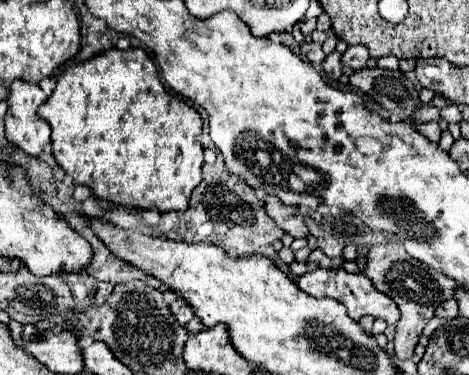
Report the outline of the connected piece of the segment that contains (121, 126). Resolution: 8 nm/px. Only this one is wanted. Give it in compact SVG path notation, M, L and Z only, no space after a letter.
M111 48L67 68L59 76L51 98L39 106L37 116L51 126L51 144L57 164L75 184L91 188L97 198L131 210L153 208L159 212L183 212L189 206L193 188L203 180L203 146L199 140L203 120L193 106L163 88L157 68L143 48Z

